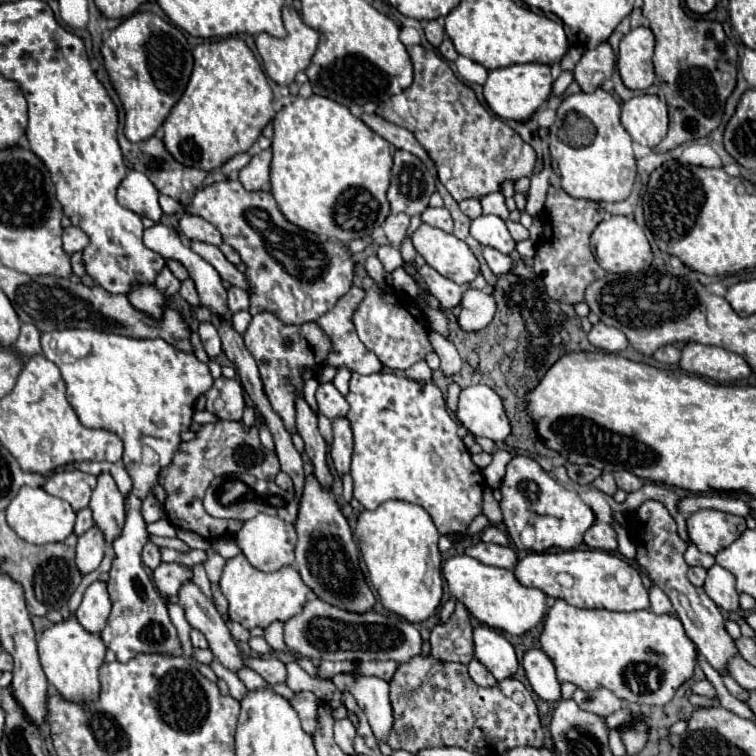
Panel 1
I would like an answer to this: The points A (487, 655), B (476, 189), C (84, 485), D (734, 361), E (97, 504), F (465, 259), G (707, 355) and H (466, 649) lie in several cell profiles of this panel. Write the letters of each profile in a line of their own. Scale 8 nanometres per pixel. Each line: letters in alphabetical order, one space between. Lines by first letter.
A
B
C
D G
E
F
H

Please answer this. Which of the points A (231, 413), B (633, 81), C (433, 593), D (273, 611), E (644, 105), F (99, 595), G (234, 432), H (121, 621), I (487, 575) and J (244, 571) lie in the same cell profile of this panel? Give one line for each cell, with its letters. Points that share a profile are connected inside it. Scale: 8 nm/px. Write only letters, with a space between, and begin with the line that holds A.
A
B
C
D J
E
F
G
H
I

